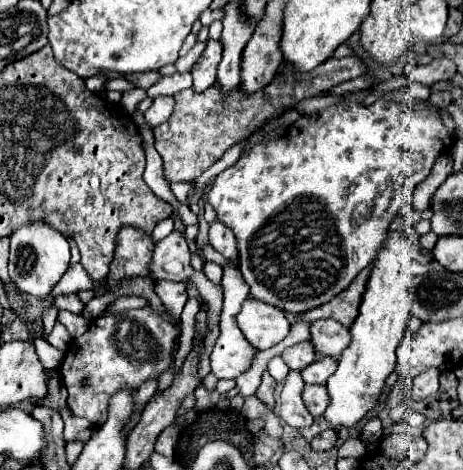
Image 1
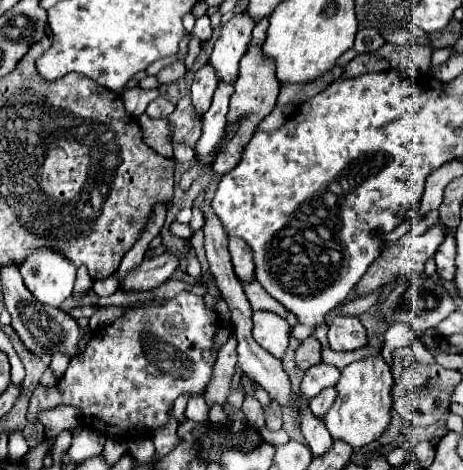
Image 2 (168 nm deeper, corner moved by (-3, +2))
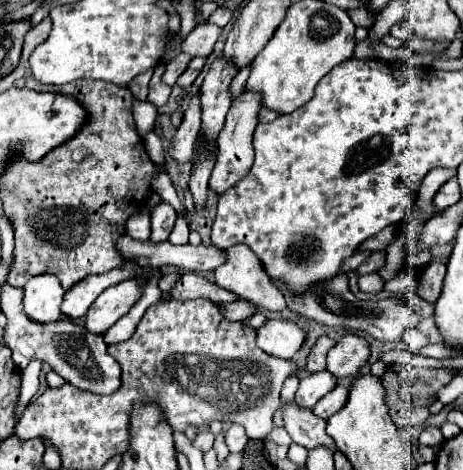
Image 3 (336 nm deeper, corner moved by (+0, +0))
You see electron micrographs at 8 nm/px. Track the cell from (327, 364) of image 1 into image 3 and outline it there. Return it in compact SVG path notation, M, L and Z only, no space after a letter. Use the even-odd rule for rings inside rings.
M314 372L314 374L306 374L300 380L298 392L296 392L296 402L298 406L304 408L312 408L324 394L328 394L330 390L336 388L336 378L332 378L332 374L324 372Z

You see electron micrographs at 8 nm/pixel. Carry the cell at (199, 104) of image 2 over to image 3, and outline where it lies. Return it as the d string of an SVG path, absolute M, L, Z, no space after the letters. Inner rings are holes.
M194 94L188 110L184 112L182 124L172 138L172 148L168 154L178 162L190 162L198 132L200 132L200 96Z

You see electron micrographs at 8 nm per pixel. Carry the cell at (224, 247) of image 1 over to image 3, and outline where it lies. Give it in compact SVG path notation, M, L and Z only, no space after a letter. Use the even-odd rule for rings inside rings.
M236 244L236 246L226 250L226 262L214 270L214 276L216 276L218 286L238 294L238 298L242 298L242 300L254 302L256 306L262 306L262 308L266 308L270 312L282 312L286 308L284 294L276 288L276 284L268 278L268 274L264 274L262 262L244 244Z

